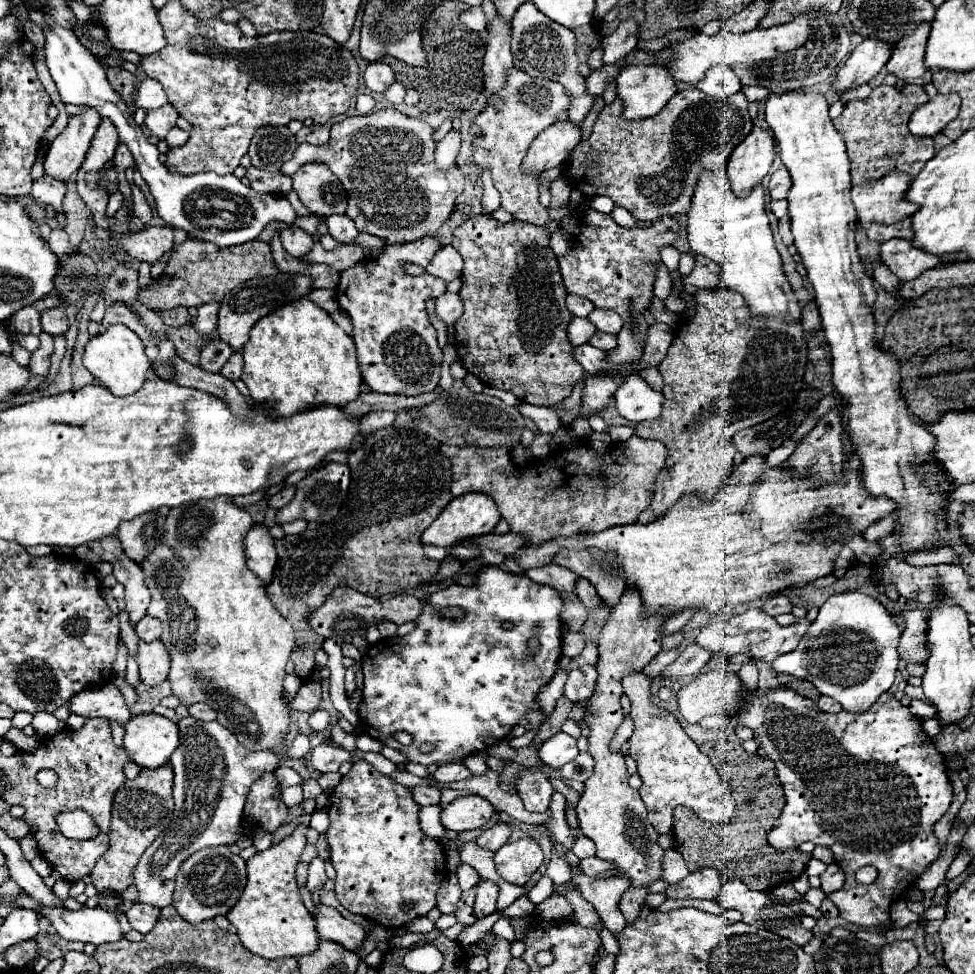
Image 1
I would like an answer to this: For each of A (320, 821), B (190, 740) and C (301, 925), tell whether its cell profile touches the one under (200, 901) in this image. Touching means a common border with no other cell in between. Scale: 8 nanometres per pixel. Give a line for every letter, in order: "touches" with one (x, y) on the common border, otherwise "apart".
A: apart
B: touches (186, 859)
C: touches (242, 889)

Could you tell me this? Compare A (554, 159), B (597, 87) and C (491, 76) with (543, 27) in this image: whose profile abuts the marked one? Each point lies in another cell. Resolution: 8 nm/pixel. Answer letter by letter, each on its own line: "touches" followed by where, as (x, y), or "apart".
A: touches (573, 122)
B: touches (587, 89)
C: touches (511, 53)

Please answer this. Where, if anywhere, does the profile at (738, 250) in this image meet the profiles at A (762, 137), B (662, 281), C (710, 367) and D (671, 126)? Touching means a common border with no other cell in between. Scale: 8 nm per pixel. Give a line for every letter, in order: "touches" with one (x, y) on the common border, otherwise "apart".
A: touches (732, 187)
B: apart
C: touches (762, 315)
D: touches (696, 183)

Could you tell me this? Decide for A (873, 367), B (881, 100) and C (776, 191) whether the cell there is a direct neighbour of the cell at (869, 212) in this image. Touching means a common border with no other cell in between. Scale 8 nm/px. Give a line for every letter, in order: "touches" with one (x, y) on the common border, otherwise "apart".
A: touches (853, 204)
B: touches (884, 175)
C: apart

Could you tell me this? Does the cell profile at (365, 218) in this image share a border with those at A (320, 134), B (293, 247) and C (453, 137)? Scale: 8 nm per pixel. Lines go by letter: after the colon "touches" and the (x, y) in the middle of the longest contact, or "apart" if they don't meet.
A: touches (321, 145)
B: apart
C: touches (437, 163)

